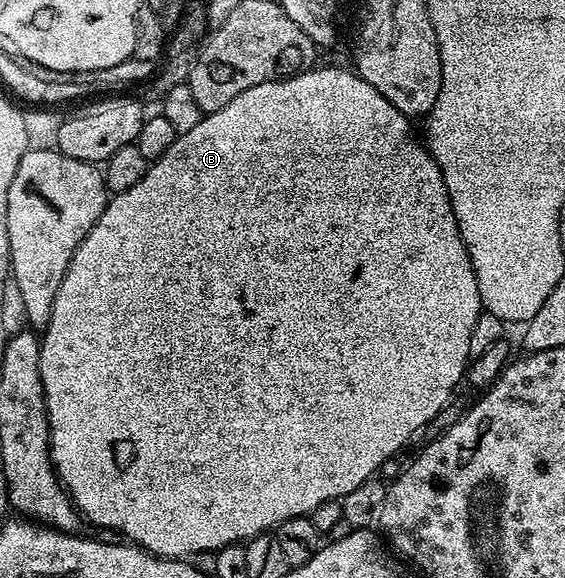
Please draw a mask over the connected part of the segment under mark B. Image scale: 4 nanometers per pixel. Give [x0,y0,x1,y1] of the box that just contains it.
[39,67,484,559]

